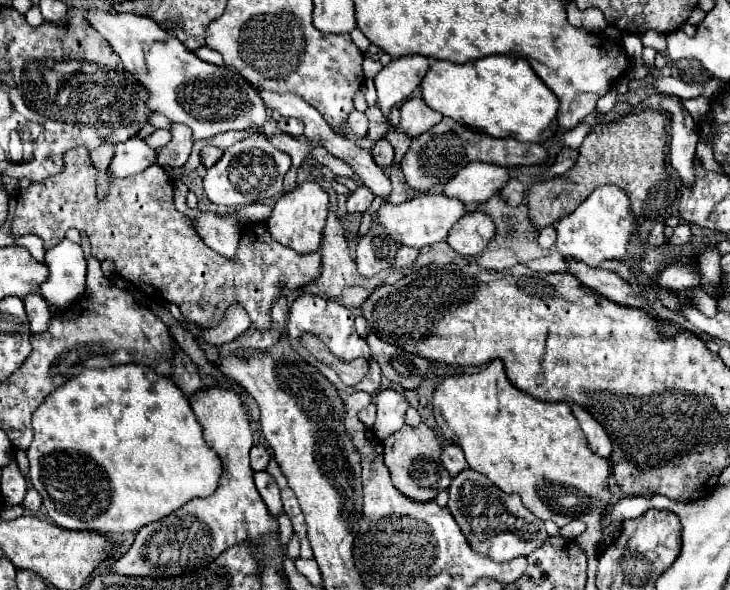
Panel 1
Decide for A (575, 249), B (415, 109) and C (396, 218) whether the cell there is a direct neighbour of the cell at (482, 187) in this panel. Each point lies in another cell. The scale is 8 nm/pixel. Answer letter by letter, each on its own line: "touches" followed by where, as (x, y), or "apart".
A: apart
B: apart
C: touches (451, 197)

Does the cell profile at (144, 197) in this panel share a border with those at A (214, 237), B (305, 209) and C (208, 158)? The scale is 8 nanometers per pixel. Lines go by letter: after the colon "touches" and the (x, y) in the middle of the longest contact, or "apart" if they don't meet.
A: touches (211, 247)
B: touches (286, 245)
C: apart

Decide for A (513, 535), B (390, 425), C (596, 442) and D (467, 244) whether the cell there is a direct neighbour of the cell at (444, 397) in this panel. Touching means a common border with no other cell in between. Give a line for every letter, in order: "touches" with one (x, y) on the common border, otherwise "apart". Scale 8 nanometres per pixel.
A: touches (505, 492)
B: apart
C: touches (585, 436)
D: apart

